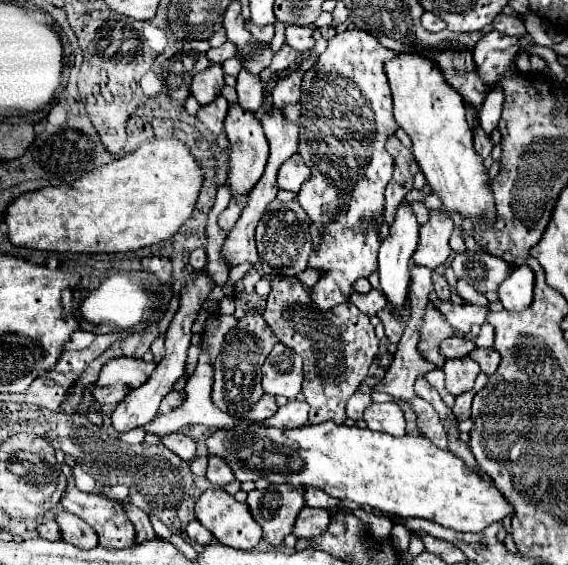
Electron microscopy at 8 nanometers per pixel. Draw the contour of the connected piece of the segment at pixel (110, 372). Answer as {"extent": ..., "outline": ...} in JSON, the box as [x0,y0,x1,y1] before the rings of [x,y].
{"extent":[85,357,153,427],"outline":[[[115,357],[107,361],[91,391],[93,401],[85,415],[89,423],[95,427],[103,427],[103,415],[99,413],[99,409],[103,405],[117,405],[129,391],[143,385],[153,369],[153,363],[145,363],[143,359],[135,357]]]}

